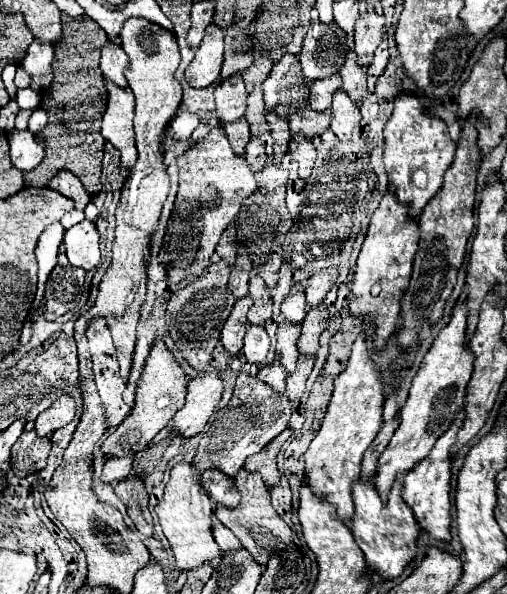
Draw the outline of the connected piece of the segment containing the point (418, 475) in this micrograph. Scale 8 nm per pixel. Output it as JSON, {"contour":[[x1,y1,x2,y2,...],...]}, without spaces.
{"contour":[[460,410,460,414,456,414,452,426,436,440,432,454,428,454,428,458,424,458,424,462,420,462,420,466,414,466,404,476,404,500,412,506,420,528,428,530,432,536,436,536,440,540,450,540,450,530,448,530,450,528,450,478,452,478,450,448,456,442,456,432,460,430,462,422,464,422,464,410]]}

